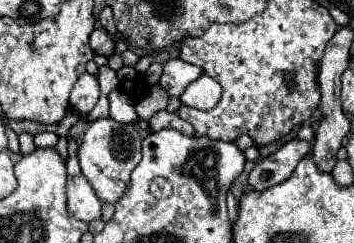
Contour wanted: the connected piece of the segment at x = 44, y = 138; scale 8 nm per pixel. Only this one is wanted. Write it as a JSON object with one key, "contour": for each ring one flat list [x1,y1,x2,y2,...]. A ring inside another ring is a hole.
{"contour":[[43,131,39,135,35,135,35,145,37,147,55,147,59,141,59,137,55,133,49,133,49,131]]}

